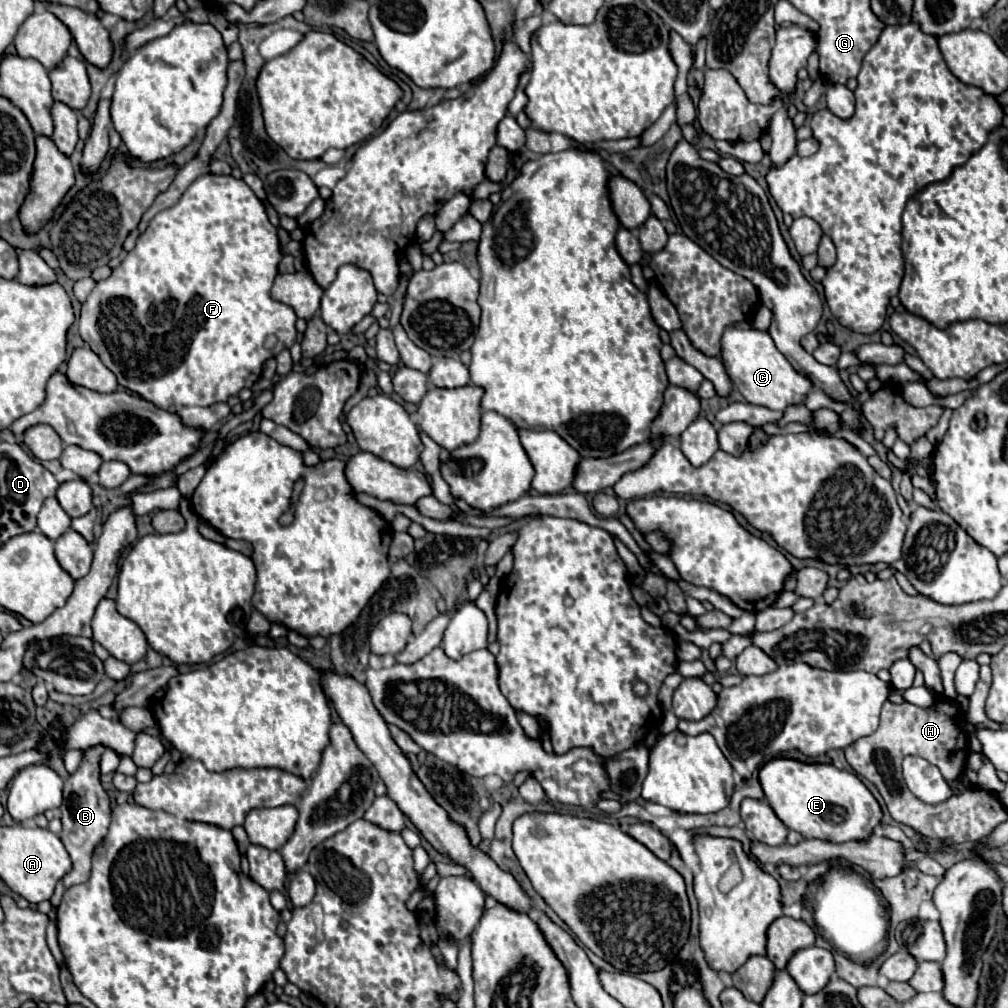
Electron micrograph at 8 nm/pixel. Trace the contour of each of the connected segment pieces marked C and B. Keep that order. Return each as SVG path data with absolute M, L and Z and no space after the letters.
M750 326L726 328L722 336L722 362L734 388L738 388L750 404L758 404L770 410L786 410L788 406L804 404L812 392L812 380L792 368L768 332Z
M104 746L88 748L86 758L82 760L82 766L64 781L64 802L62 802L64 810L60 810L62 812L60 840L72 858L72 870L58 882L54 896L50 898L50 904L54 908L60 904L66 888L86 882L90 878L90 856L94 852L94 846L106 836L108 826L110 826L110 798L100 784L100 772L98 772L98 762L100 762L102 752L104 752Z

